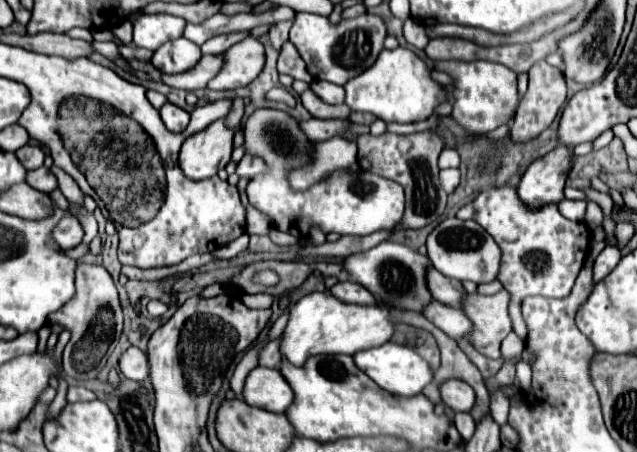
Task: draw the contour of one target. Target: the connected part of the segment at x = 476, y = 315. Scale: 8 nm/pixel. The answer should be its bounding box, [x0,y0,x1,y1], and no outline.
[464,290,512,358]

